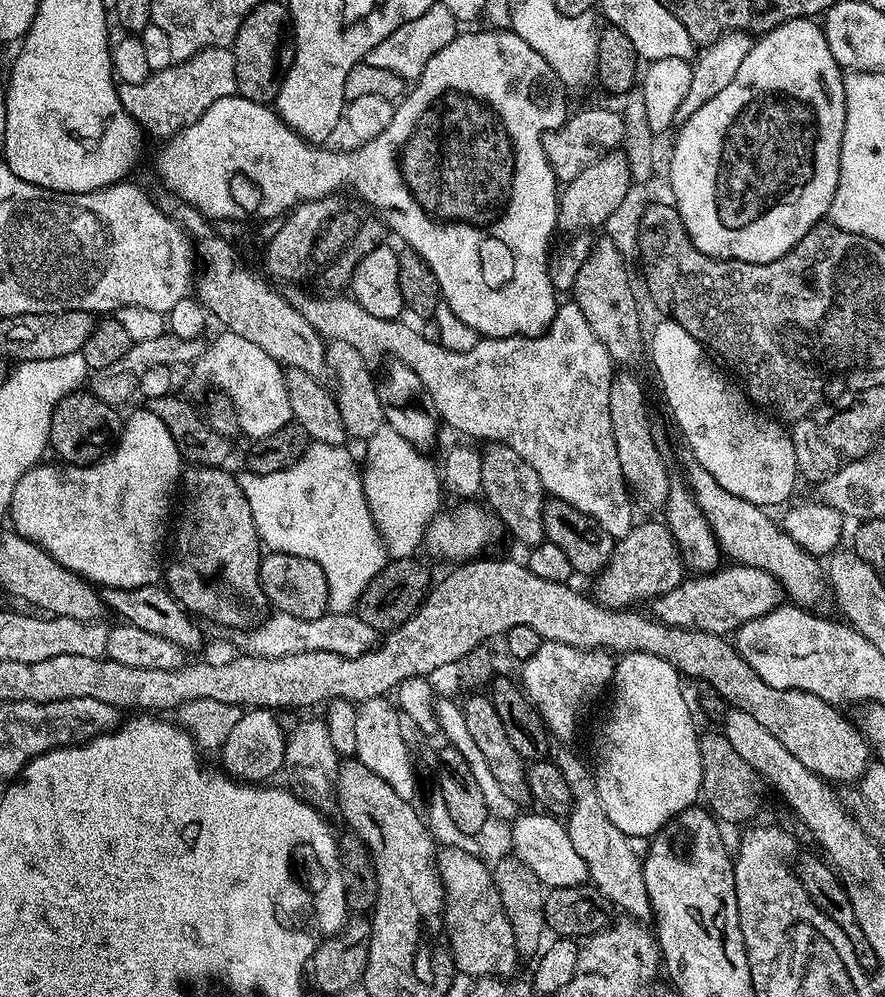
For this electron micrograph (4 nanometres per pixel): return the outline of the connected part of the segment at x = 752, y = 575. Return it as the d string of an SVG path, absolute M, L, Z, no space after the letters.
M733 563L728 567L732 568L724 566L714 572L685 578L674 590L659 593L651 601L651 615L675 628L693 628L727 637L746 622L785 603L784 586L774 574L745 564Z

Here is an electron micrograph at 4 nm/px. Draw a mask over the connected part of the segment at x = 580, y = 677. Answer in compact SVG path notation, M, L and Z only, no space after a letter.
M562 642L541 643L538 654L523 661L524 668L518 675L519 683L527 693L529 700L540 712L545 727L553 737L568 740L576 732L576 712L572 707L583 700L592 700L600 691L612 683L616 672L616 660L613 653L602 648L575 648Z

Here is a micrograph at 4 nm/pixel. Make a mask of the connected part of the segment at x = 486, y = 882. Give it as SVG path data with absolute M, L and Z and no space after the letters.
M441 847L437 851L436 871L444 884L444 931L448 948L457 973L473 978L508 978L522 957L516 948L514 930L510 930L510 918L506 918L506 910L498 898L492 868L479 858L479 855L456 848Z

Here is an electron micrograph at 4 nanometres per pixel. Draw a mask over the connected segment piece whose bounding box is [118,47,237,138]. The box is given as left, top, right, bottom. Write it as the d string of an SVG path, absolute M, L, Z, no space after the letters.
M231 47L203 48L189 60L173 62L166 70L151 73L141 85L121 83L118 91L126 114L133 116L149 137L175 136L186 126L198 122L218 98L237 95L234 54Z

